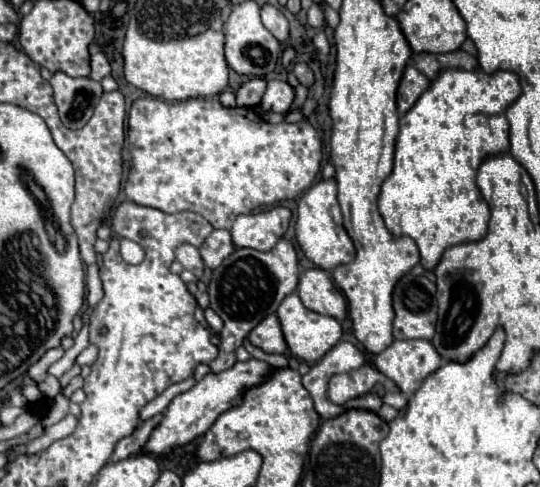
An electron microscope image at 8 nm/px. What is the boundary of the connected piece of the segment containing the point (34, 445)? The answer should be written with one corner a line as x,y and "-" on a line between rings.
66,416
66,418
64,418
64,420
60,420
58,424
54,424
54,426
46,428
46,430
44,430
44,434
42,434
40,438
32,440
32,442
26,446
26,454
42,452
42,450
46,450
54,440
60,440
60,438
70,436
70,434
74,432
76,424
78,424
78,420
76,420
74,416

